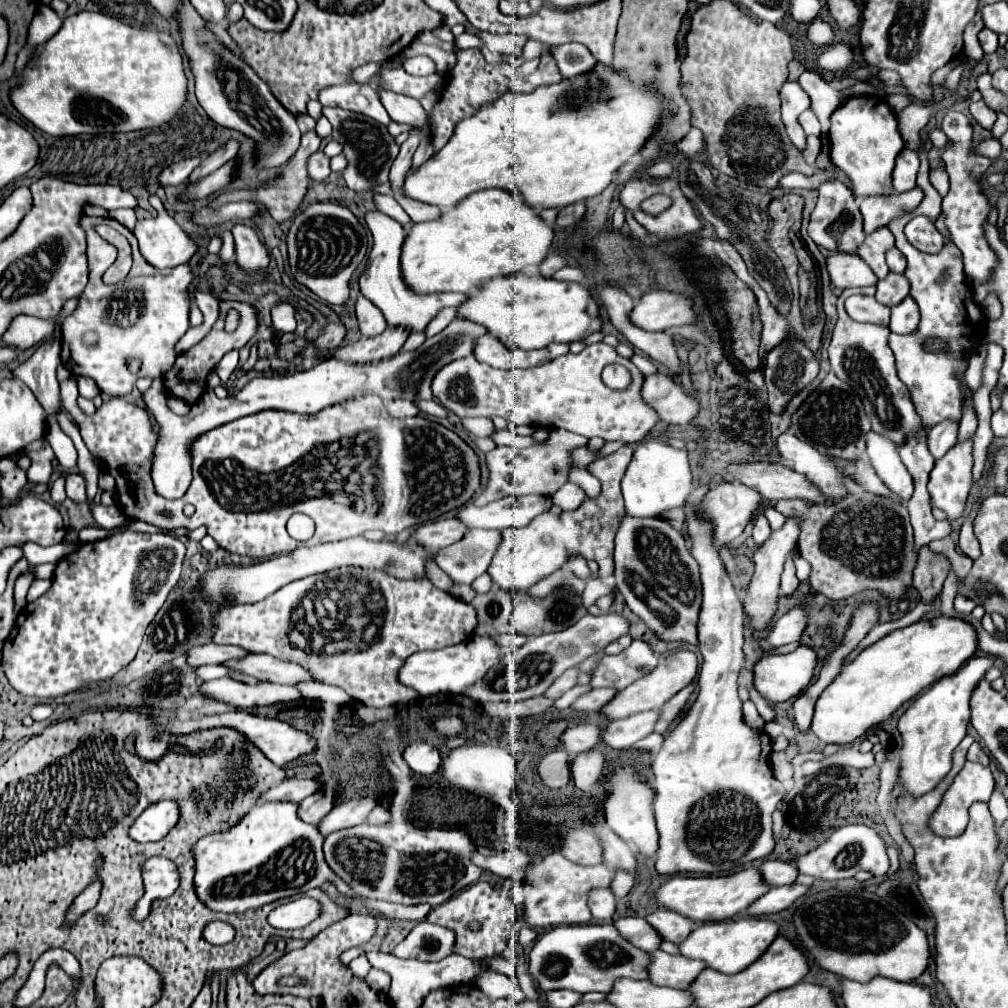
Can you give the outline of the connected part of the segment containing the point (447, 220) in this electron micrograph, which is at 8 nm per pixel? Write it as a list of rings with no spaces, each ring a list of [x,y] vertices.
[[[498,189],[476,191],[474,195],[462,199],[456,207],[444,211],[440,219],[412,225],[410,233],[404,239],[402,255],[400,255],[402,279],[406,287],[410,287],[410,291],[414,291],[416,295],[432,295],[432,293],[446,293],[446,291],[468,295],[480,283],[492,277],[512,275],[512,273],[520,273],[530,265],[540,265],[550,251],[552,235],[554,235],[552,229],[516,193],[498,191]]]

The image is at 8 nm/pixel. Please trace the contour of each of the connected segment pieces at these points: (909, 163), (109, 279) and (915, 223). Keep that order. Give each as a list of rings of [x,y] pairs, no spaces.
[[[902,149],[898,159],[896,159],[896,167],[892,173],[892,181],[894,181],[894,189],[898,193],[910,191],[916,187],[916,173],[920,167],[920,157],[916,151],[912,149]]]
[[[117,234],[113,241],[118,249],[118,257],[103,275],[103,281],[107,284],[115,284],[123,280],[132,267],[132,250],[128,240],[121,234]]]
[[[914,217],[908,225],[906,225],[906,237],[908,241],[922,253],[940,253],[944,237],[938,229],[934,229],[934,223],[930,219],[924,217]]]

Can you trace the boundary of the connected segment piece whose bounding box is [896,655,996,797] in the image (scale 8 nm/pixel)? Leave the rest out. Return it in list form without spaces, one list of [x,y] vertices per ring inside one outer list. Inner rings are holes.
[[[994,655],[972,657],[970,663],[964,663],[964,667],[958,669],[954,675],[942,677],[938,683],[926,689],[900,717],[898,731],[902,733],[904,749],[900,757],[900,783],[896,787],[896,795],[908,791],[914,797],[918,797],[926,791],[932,791],[938,785],[938,781],[950,771],[952,751],[964,739],[970,721],[968,701],[978,683],[984,679],[986,671],[994,665],[994,661]]]

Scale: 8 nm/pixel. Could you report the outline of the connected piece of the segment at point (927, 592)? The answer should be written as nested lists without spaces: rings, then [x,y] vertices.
[[[922,547],[918,553],[918,563],[914,569],[914,589],[920,595],[922,603],[932,603],[942,591],[942,583],[948,577],[948,563],[944,555],[934,555],[928,547]]]

